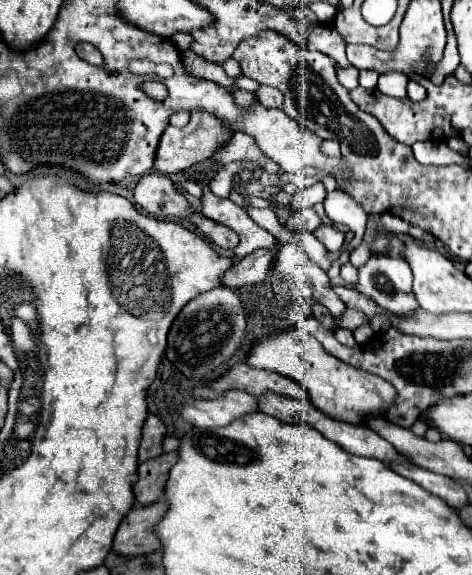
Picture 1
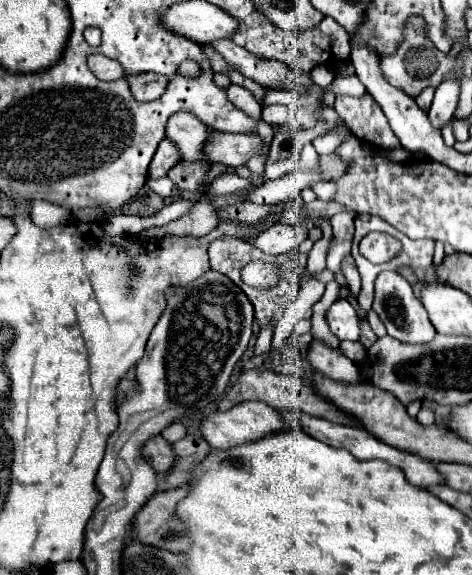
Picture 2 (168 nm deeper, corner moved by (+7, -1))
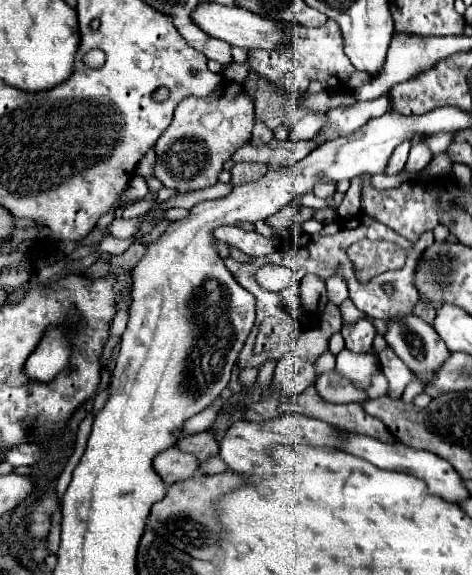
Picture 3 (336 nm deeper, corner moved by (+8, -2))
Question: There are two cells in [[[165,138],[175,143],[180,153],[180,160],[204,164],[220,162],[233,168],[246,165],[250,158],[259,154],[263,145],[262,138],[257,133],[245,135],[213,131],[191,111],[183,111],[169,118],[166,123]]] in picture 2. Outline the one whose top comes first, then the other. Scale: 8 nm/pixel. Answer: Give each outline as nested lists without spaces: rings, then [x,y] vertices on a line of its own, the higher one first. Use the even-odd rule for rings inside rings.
[[[183,111],[173,115],[166,123],[165,138],[175,143],[180,160],[210,164],[209,158],[203,154],[203,146],[208,143],[213,129],[204,125],[203,120],[191,111]]]
[[[213,131],[208,143],[203,146],[203,154],[211,163],[221,163],[236,168],[246,165],[262,148],[262,138],[255,135],[232,134]]]

